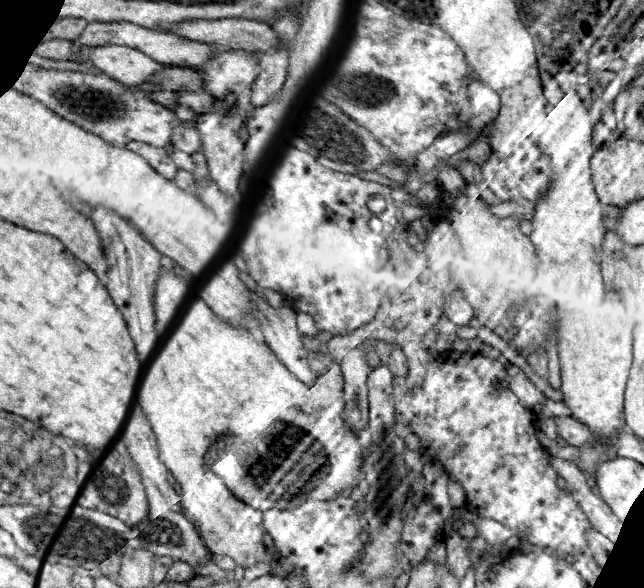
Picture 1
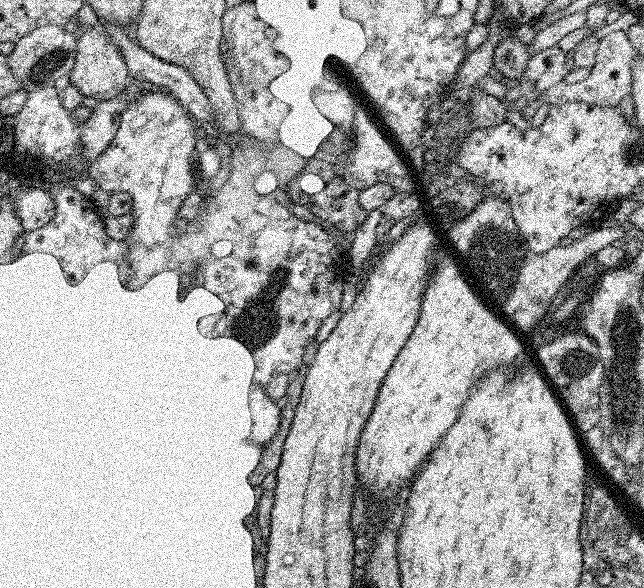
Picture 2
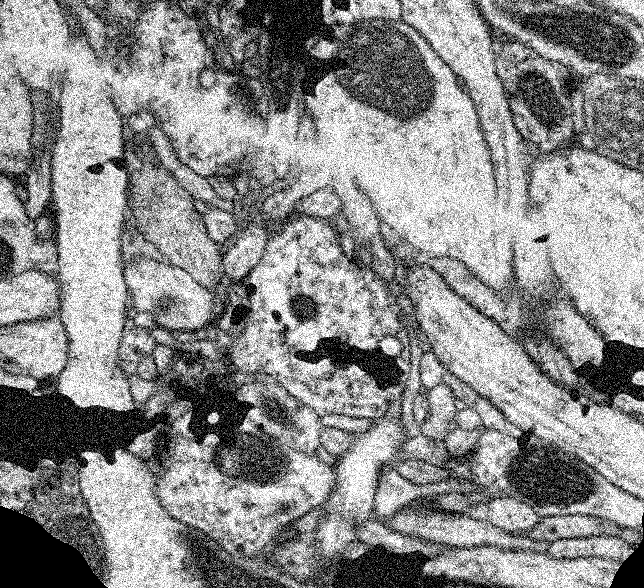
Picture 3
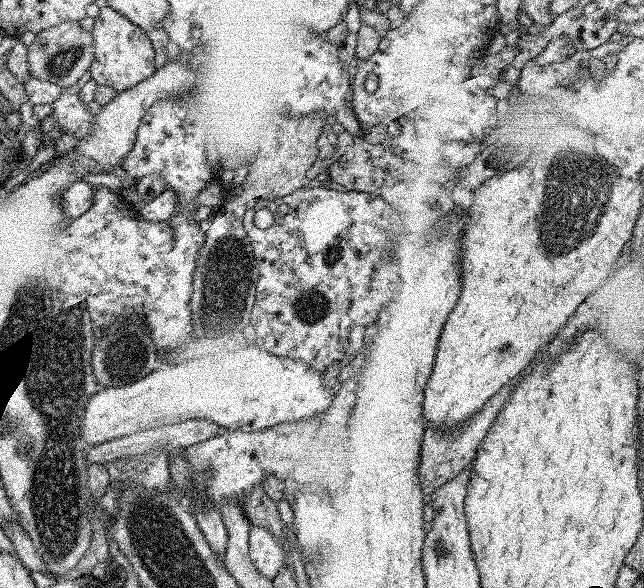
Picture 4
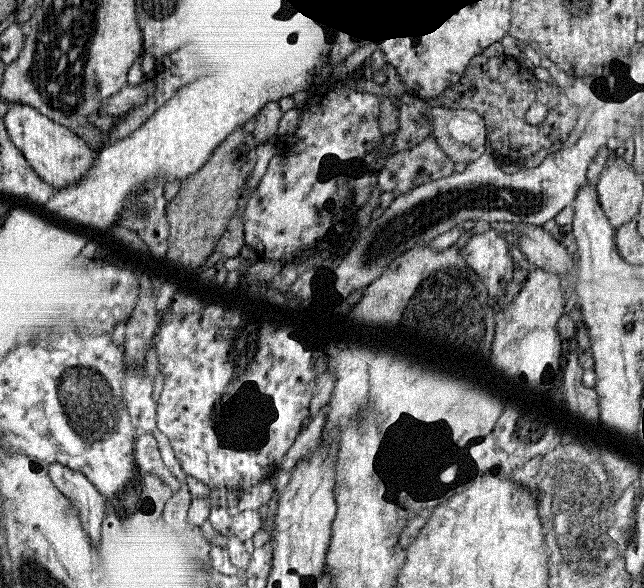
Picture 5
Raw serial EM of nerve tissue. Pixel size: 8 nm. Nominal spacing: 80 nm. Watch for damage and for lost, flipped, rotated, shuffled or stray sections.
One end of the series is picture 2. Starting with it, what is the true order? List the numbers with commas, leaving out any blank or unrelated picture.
2, 4, 1, 3, 5

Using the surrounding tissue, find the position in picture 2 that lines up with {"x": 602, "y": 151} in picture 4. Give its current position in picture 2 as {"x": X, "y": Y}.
{"x": 522, "y": 221}

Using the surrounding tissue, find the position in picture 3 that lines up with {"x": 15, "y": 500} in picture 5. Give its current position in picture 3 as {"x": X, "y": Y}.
{"x": 296, "y": 575}

